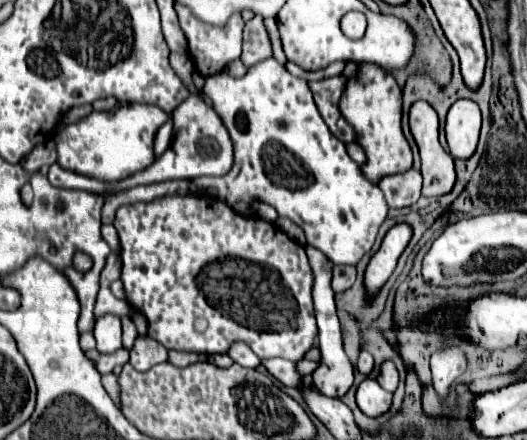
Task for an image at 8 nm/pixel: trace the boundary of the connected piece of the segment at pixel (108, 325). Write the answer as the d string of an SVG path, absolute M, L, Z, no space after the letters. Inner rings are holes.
M106 314L94 326L94 338L98 340L98 350L102 354L116 352L122 346L122 328L120 318Z

